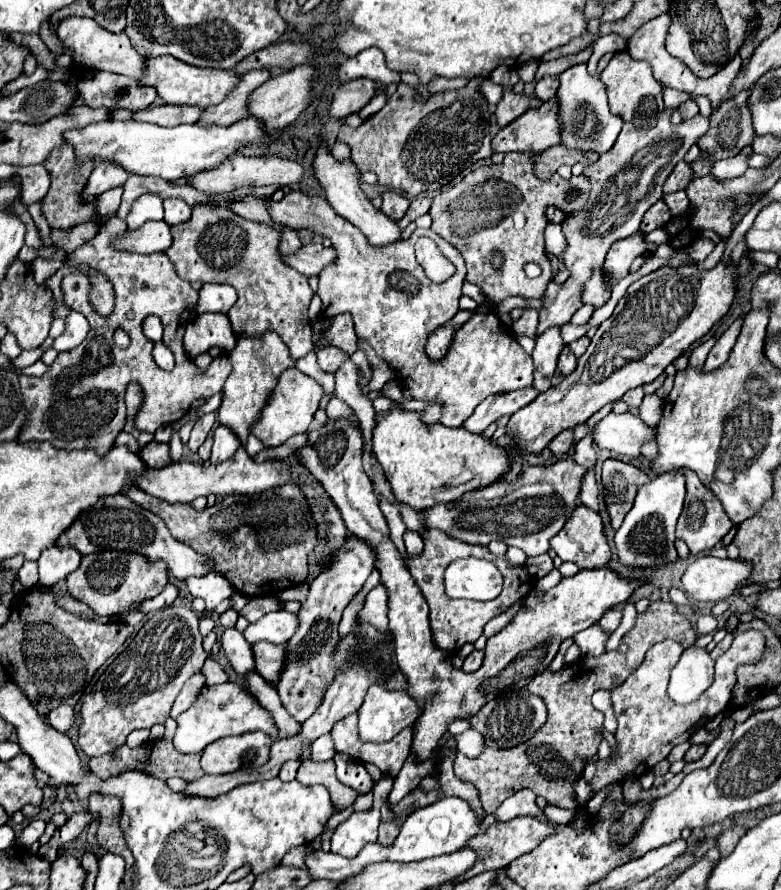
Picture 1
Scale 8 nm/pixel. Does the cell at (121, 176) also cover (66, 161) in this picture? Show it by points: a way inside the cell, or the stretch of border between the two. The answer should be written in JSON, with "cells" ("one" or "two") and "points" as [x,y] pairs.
{"cells":"two","points":[[95,163],[95,168],[94,170],[92,170],[88,183],[86,184],[84,191],[82,192],[83,201],[86,201],[87,203],[95,201]]}

